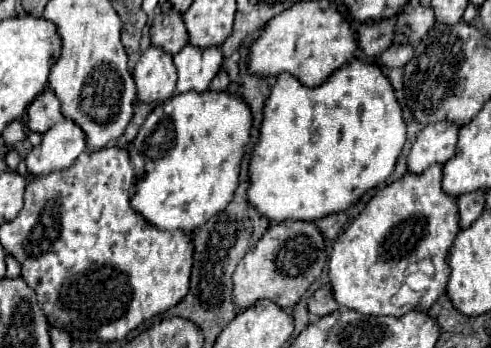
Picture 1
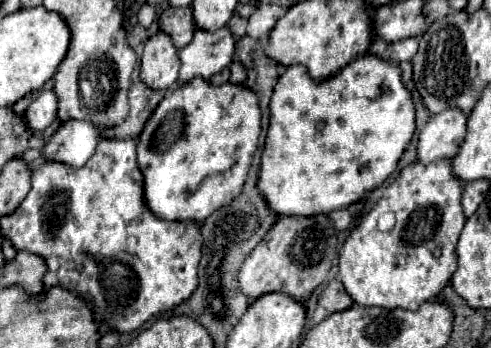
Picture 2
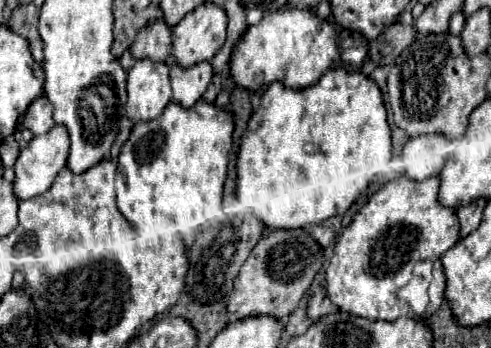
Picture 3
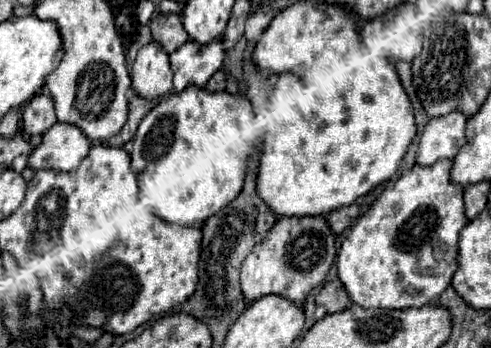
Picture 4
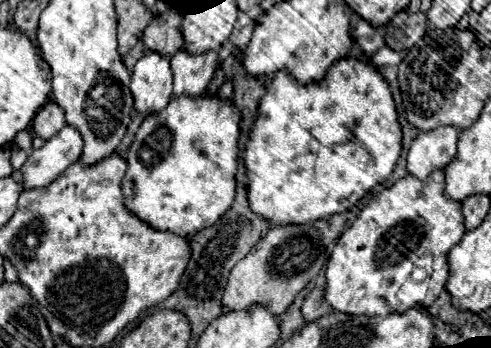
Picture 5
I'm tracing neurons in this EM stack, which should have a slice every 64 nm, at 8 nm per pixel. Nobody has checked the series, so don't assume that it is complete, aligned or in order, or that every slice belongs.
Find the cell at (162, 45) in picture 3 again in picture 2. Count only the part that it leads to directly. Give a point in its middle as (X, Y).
(179, 23)

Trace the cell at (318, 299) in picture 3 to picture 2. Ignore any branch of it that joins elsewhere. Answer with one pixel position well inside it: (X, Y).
(334, 298)

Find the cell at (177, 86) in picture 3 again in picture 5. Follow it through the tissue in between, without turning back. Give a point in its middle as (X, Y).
(191, 75)

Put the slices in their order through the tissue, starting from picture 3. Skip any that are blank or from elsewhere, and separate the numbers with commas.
3, 5, 1, 4, 2

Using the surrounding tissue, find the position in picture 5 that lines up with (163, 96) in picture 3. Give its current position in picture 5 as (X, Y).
(165, 96)

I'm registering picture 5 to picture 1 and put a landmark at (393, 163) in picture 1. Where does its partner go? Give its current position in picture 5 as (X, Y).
(397, 164)

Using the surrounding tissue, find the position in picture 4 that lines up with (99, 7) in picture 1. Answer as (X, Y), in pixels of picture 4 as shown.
(95, 10)

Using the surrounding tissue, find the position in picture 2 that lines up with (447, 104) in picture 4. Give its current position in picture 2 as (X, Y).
(443, 107)

